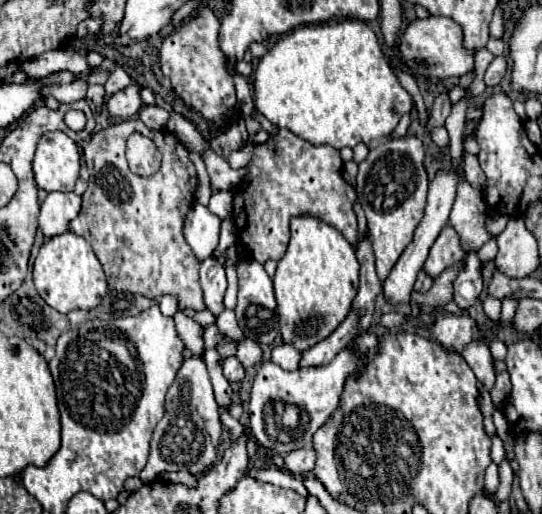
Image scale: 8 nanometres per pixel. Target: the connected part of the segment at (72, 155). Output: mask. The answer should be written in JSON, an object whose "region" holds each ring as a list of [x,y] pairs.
{"region":[[[63,131],[45,133],[39,139],[33,159],[33,173],[39,189],[47,193],[73,191],[79,177],[79,161],[81,153],[73,139]]]}

